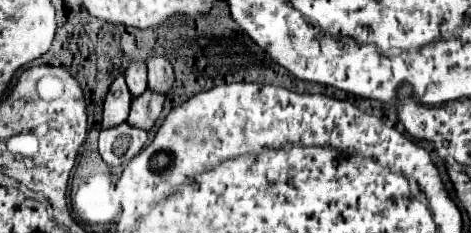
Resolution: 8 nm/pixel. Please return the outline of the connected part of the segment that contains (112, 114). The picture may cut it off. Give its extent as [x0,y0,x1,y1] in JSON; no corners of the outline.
[103,75,131,127]

